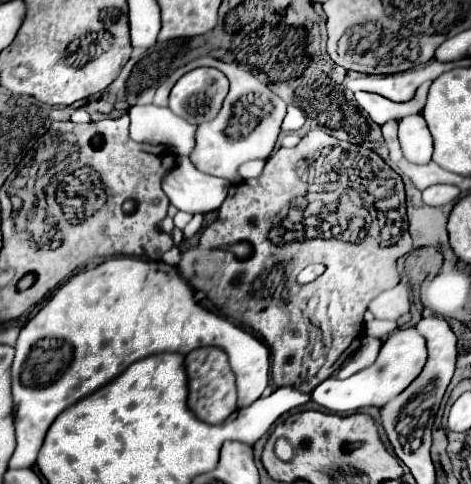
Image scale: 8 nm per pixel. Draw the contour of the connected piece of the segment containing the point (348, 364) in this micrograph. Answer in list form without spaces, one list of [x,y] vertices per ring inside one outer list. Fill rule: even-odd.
[[[366,335],[366,339],[362,339],[362,345],[356,349],[356,353],[352,353],[342,363],[342,367],[332,373],[332,377],[334,379],[346,379],[346,377],[350,377],[350,375],[354,375],[354,373],[370,367],[376,361],[376,357],[378,357],[380,345],[382,345],[380,339],[374,339],[374,337]]]

